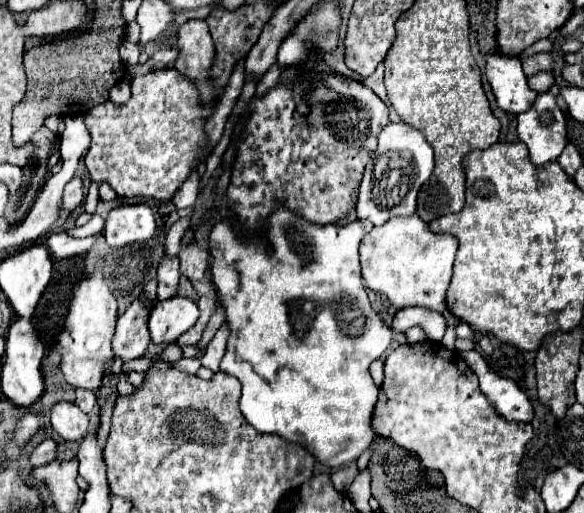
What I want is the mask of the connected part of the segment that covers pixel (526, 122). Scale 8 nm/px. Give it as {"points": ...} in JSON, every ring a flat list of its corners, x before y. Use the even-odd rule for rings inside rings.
{"points":[[539,94,535,106,527,114,519,114,517,120,519,140,529,148,533,166,541,168,559,158,567,146,567,124,553,94]]}

